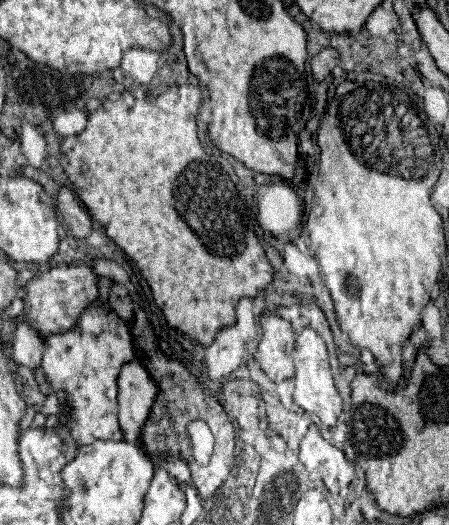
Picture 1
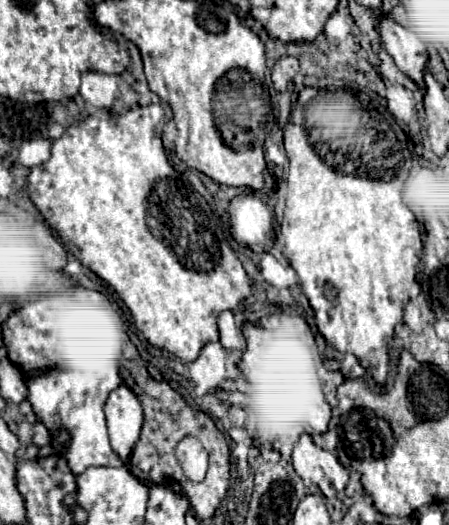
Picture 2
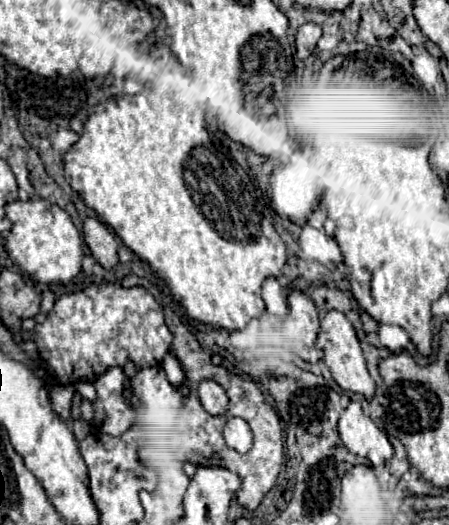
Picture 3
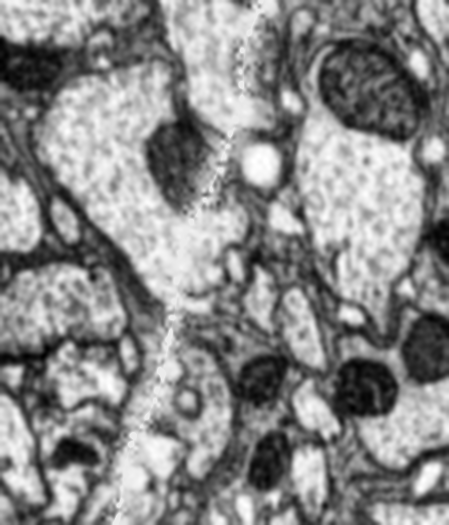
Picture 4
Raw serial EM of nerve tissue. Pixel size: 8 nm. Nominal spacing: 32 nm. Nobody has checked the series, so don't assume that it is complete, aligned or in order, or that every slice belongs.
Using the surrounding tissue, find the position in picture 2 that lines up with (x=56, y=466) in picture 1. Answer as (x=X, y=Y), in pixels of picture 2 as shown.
(x=52, y=496)

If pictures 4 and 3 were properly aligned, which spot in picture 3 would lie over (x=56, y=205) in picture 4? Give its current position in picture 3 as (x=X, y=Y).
(x=93, y=232)

